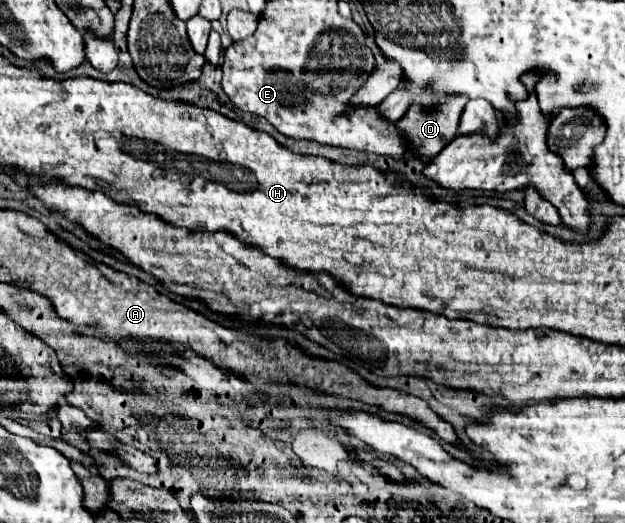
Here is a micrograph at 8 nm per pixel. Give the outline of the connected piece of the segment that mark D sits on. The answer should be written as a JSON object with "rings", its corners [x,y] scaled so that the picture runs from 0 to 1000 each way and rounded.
{"rings":[[[718,182],[712,197],[696,208],[677,208],[667,201],[651,208],[638,235],[642,250],[654,258],[654,273],[661,273],[667,296],[696,300],[718,270],[725,270],[747,193],[747,182]]]}

